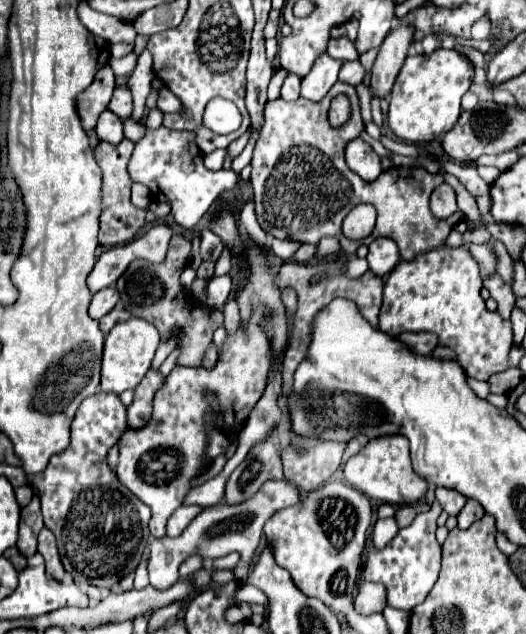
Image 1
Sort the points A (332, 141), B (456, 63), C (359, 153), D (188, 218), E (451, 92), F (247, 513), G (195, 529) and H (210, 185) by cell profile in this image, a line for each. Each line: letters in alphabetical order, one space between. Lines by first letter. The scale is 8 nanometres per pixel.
A
B E
C
D H
F G

